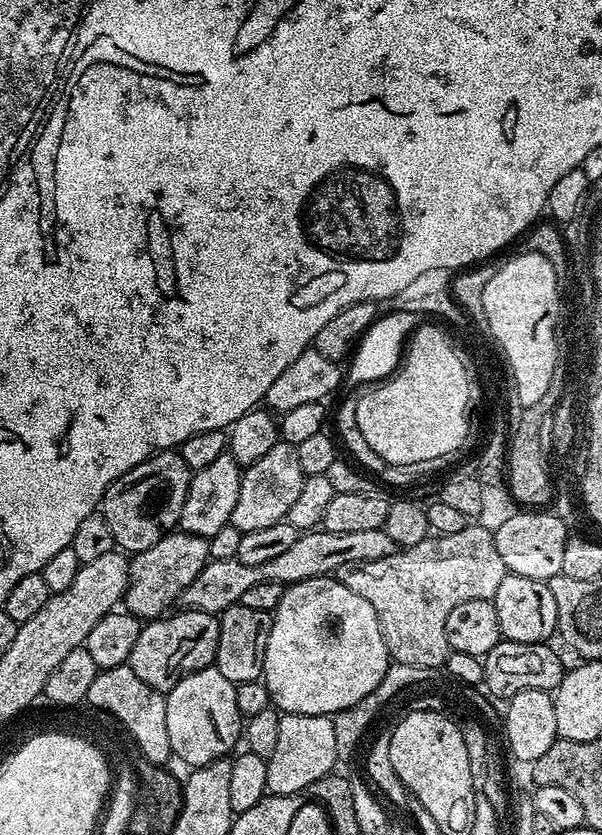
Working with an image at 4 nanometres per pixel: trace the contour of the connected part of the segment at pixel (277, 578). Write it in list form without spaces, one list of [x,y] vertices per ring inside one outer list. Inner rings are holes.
[[[383,528],[378,530],[354,530],[351,534],[334,534],[323,530],[309,530],[297,535],[290,546],[278,558],[271,562],[262,562],[262,566],[246,566],[237,560],[209,559],[207,566],[186,586],[182,597],[185,609],[194,612],[210,612],[219,614],[231,604],[239,604],[242,594],[250,590],[250,586],[258,586],[263,580],[275,584],[297,584],[315,576],[335,574],[343,564],[350,562],[374,562],[378,558],[386,558],[397,551],[396,544]]]

